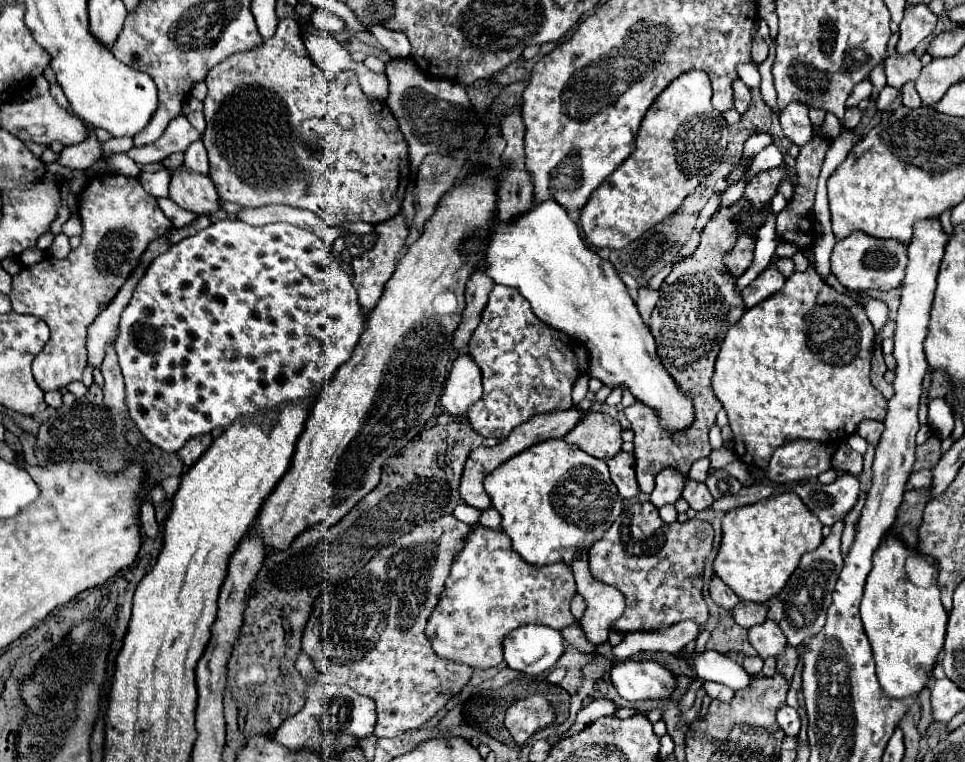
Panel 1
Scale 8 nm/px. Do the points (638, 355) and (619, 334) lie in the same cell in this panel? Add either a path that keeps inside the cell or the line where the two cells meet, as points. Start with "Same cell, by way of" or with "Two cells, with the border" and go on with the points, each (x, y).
Same cell, by way of (626, 341)

